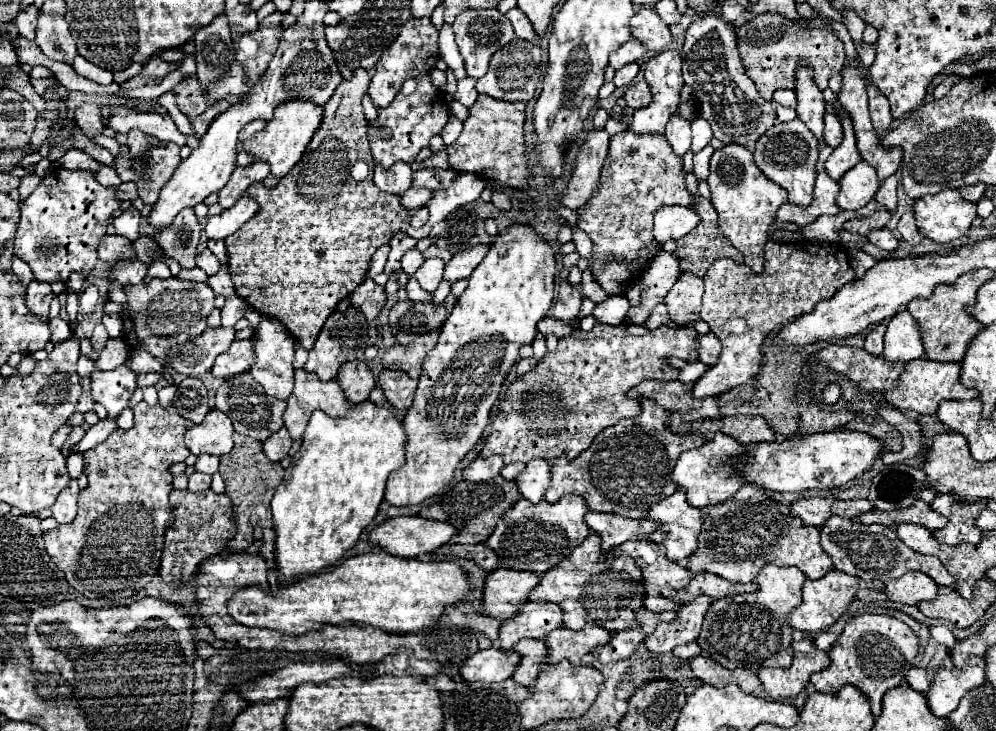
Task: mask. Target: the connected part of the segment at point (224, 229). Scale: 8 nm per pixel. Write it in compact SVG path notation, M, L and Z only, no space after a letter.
M245 192L245 196L241 196L241 200L233 208L223 210L221 214L209 218L205 226L205 234L211 240L223 240L235 230L239 230L255 212L257 212L257 202L249 198Z

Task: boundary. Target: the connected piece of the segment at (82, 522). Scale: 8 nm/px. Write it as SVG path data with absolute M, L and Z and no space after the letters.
M139 402L133 412L135 424L131 430L117 428L105 442L83 454L89 486L79 494L77 518L71 524L43 532L45 550L65 574L67 582L85 598L99 600L103 604L121 604L125 598L137 594L157 574L163 552L163 534L175 520L169 504L169 494L173 490L169 466L185 462L191 454L183 442L183 434L193 426L193 422L185 420L173 404L163 408L161 404L149 406L147 402Z

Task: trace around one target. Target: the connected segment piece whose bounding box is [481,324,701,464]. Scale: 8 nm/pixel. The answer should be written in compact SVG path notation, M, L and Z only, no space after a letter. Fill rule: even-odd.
M595 324L587 334L577 330L561 338L555 354L549 352L531 372L505 388L481 456L501 454L505 464L527 464L535 458L553 460L561 454L575 458L589 448L601 428L613 426L621 418L639 416L641 400L629 398L631 388L645 378L675 380L679 368L667 362L673 356L695 362L699 338L701 334L689 326L659 326L651 330L633 324Z

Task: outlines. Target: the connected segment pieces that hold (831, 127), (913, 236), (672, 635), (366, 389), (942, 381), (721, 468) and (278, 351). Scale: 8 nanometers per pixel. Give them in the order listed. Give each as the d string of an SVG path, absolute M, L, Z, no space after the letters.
M825 114L825 144L837 148L843 142L843 126L837 114Z
M909 210L909 212L905 212L905 214L901 216L901 220L899 220L899 224L897 224L897 230L901 232L901 236L903 236L911 246L915 246L915 244L919 244L919 242L923 240L923 234L921 234L921 230L917 228L913 210Z
M697 596L697 600L683 604L677 610L677 618L667 624L659 624L657 630L645 638L645 646L651 652L665 654L671 652L679 644L687 644L697 640L701 632L701 622L713 604L713 598L709 596Z
M361 360L341 364L337 380L347 394L347 400L353 404L367 400L371 390L375 388L375 376L371 368Z
M919 358L919 360L911 360L909 364L905 364L905 372L901 374L899 386L895 390L883 392L885 400L895 406L897 410L913 410L919 414L935 414L937 412L937 404L941 400L969 400L969 398L979 398L977 390L965 388L959 382L961 376L961 364L951 362L933 362L927 358Z
M715 434L703 446L681 452L681 456L673 468L673 480L675 480L675 484L679 484L679 488L685 490L687 502L695 508L705 508L711 504L727 502L735 496L735 492L741 486L745 486L741 472L735 466L731 466L731 460L743 458L745 454L747 454L747 444L733 440L733 436Z
M261 316L261 322L253 330L253 366L249 368L249 374L255 382L261 382L265 388L265 394L277 396L281 400L287 400L293 390L293 356L295 356L295 338L285 330L285 326L275 320L273 316Z

